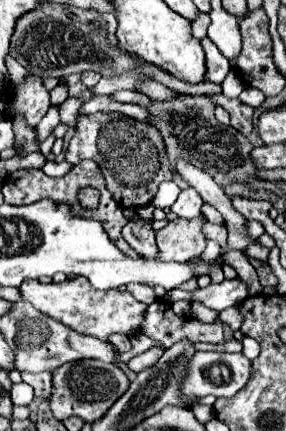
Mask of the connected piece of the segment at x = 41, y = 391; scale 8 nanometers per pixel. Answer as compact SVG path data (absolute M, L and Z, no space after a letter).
M21 372L21 376L23 376L23 382L33 386L37 398L49 398L51 396L51 374L49 372L39 372L39 374Z

